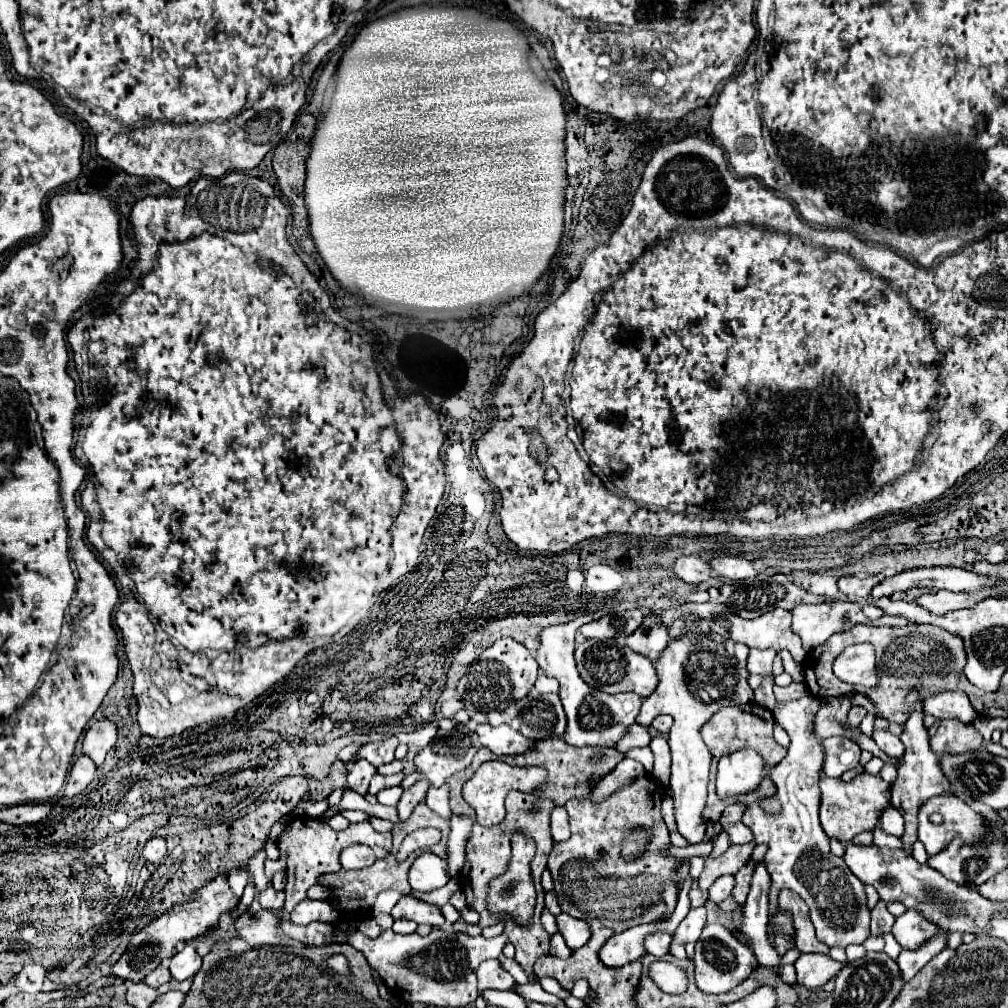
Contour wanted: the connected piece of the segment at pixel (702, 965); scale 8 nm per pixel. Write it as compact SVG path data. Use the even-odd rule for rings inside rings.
M706 924L704 926L702 936L696 942L694 962L696 962L696 984L702 992L708 992L708 994L722 994L722 992L736 988L758 966L752 950L746 944L742 944L738 940L738 936L722 924Z

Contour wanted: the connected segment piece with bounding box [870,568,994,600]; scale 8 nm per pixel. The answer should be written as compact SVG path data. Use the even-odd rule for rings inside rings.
M914 568L882 580L872 588L870 596L874 600L890 598L894 592L902 592L908 588L944 588L950 592L976 592L976 588L986 588L986 584L994 584L992 578L978 576L964 568Z

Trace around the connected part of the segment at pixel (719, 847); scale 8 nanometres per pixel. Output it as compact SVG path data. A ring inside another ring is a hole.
M722 832L722 834L714 840L714 850L712 850L712 854L710 854L710 856L714 856L714 858L716 858L716 856L722 856L722 854L730 848L730 844L732 844L732 842L730 842L728 834L726 834L726 832Z

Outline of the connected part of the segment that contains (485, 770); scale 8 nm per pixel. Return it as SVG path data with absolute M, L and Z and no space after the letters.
M494 760L484 762L476 774L464 784L464 800L476 810L476 820L482 826L496 826L504 820L504 798L510 790L520 792L536 792L546 784L546 770L544 768L528 768L528 766L510 766L506 762Z

